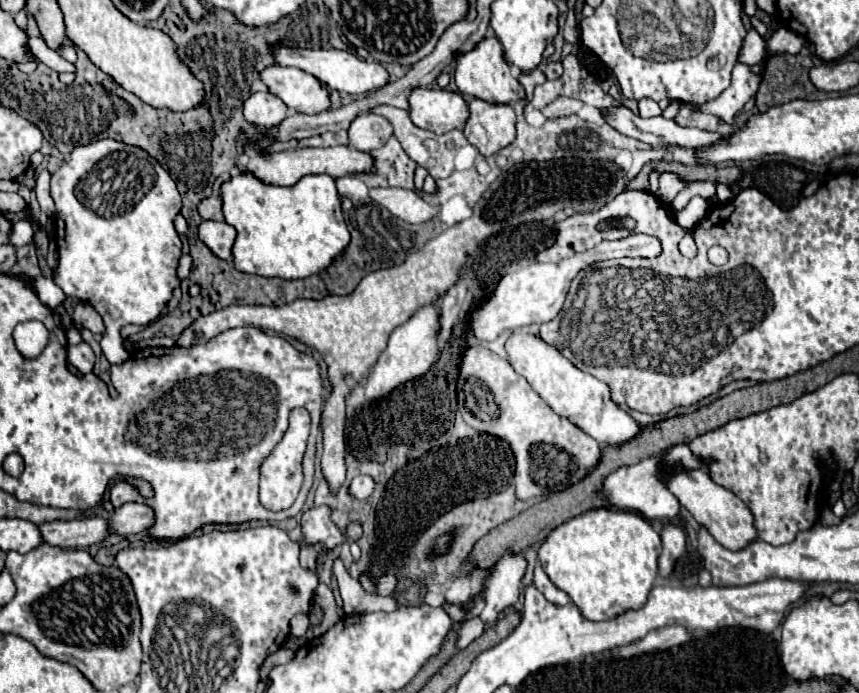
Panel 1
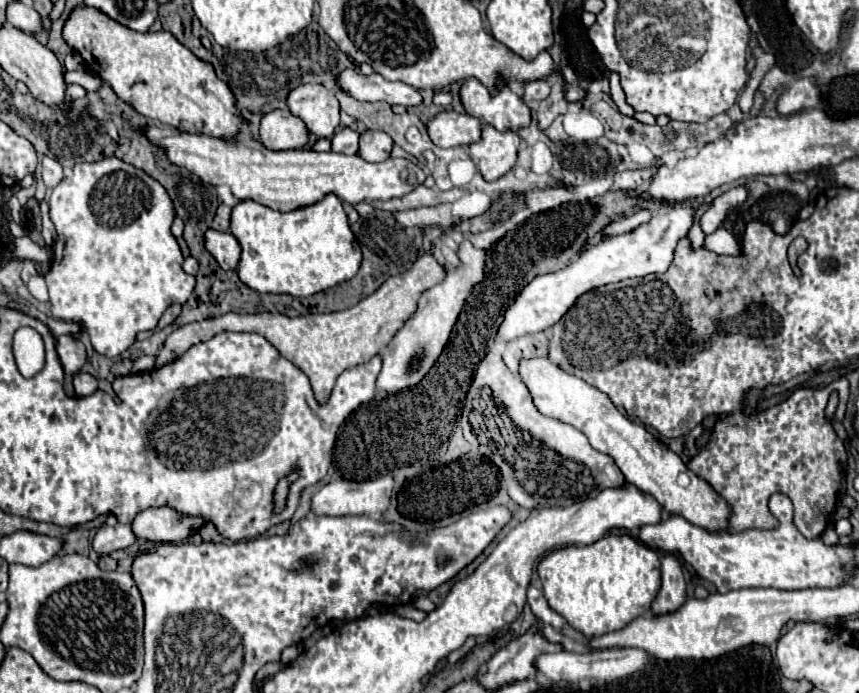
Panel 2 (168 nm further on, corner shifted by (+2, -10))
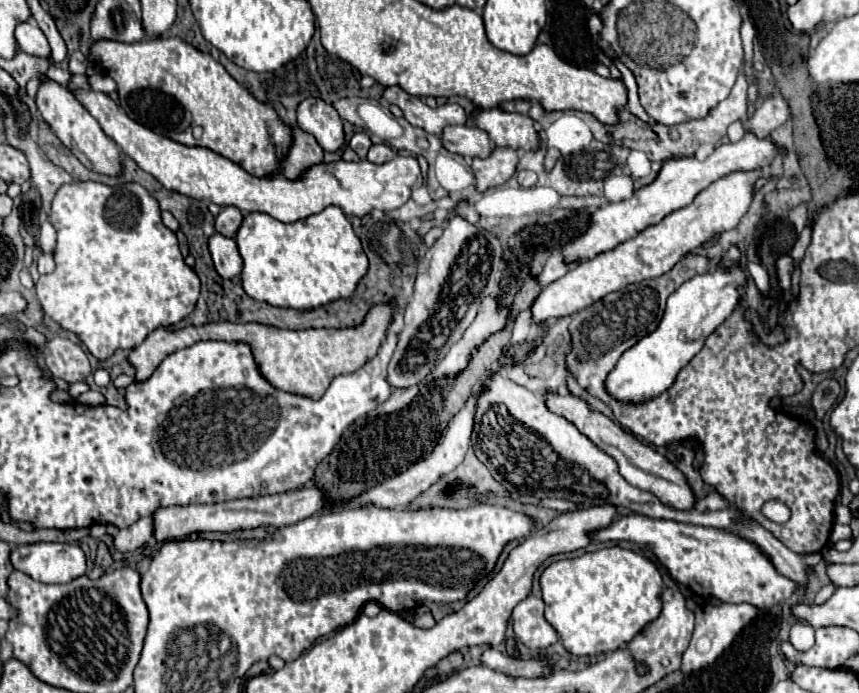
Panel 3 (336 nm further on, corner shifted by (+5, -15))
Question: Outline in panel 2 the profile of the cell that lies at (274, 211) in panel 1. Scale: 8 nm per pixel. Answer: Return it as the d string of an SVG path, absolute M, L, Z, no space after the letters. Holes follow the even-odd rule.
M327 194L323 200L293 212L279 212L253 200L241 200L231 210L229 230L241 244L237 274L243 284L261 294L311 296L353 278L361 266L361 248L335 194Z

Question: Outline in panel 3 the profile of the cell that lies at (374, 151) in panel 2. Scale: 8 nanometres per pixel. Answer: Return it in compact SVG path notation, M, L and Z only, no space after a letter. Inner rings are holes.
M376 143L376 145L372 145L370 151L368 151L368 161L370 161L370 163L386 163L386 161L390 161L390 159L394 159L394 157L396 157L396 153L394 153L392 147L386 145L386 143Z

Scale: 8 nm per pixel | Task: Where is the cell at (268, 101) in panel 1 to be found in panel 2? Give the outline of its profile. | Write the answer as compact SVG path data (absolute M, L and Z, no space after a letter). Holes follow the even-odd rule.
M271 110L263 114L259 124L261 142L269 150L295 150L307 142L305 124L289 110Z

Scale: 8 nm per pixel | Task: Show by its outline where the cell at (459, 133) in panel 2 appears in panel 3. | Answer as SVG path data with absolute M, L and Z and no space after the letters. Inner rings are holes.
M470 125L446 127L442 133L442 143L450 153L460 153L464 157L486 157L494 149L486 131Z

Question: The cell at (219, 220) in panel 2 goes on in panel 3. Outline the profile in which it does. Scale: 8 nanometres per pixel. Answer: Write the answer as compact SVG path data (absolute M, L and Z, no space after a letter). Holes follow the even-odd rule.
M224 207L216 217L216 231L224 237L236 237L238 227L242 225L242 211L236 207Z

